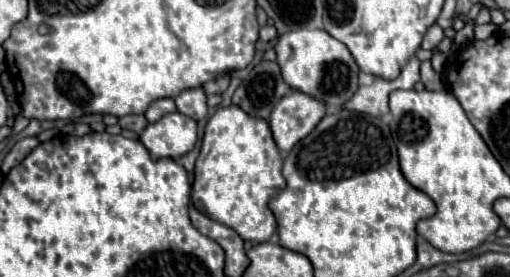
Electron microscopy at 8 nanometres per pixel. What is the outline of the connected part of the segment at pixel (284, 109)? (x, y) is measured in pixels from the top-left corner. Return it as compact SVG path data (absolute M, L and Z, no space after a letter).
M289 92L269 116L269 128L281 154L287 154L325 116L325 104L301 92Z

